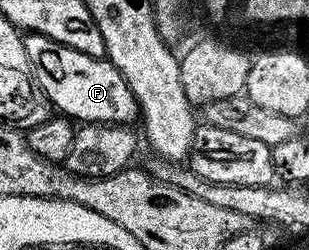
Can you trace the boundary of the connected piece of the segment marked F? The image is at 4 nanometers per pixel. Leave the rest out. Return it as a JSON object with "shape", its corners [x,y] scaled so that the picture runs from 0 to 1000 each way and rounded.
{"shape":[[[97,128],[91,140],[78,148],[81,176],[74,172],[74,200],[87,216],[87,232],[94,236],[94,268],[100,276],[100,304],[104,316],[113,324],[120,316],[120,336],[126,348],[133,348],[133,368],[139,380],[149,384],[152,396],[162,400],[165,412],[175,416],[181,444],[194,452],[194,460],[220,472],[227,484],[236,488],[285,488],[291,500],[304,496],[388,496],[395,504],[414,500],[421,488],[417,480],[437,476],[437,484],[447,476],[450,464],[450,436],[447,436],[447,412],[440,392],[427,376],[427,360],[414,352],[411,328],[398,312],[398,296],[388,292],[385,276],[359,252],[356,240],[346,232],[294,232],[282,216],[269,216],[256,200],[243,200],[230,184],[204,184],[191,168],[178,168],[165,152],[152,152],[149,144],[126,140],[123,128]]]}

